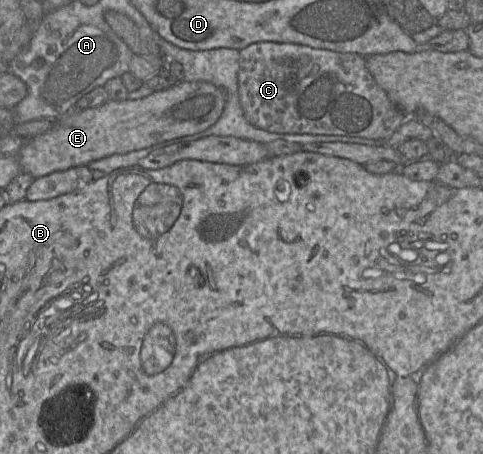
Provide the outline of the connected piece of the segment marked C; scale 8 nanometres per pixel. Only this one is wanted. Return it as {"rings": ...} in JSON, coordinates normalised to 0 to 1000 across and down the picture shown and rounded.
{"rings":[[[534,93],[495,112],[493,207],[509,264],[578,295],[665,295],[801,308],[843,256],[805,218],[758,148],[756,126],[609,95]]]}

